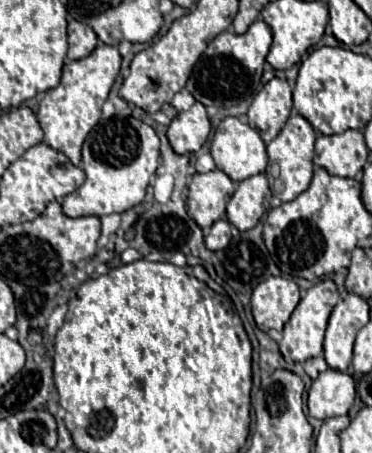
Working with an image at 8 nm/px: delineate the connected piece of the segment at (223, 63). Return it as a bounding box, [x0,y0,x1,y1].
[185,19,273,107]

